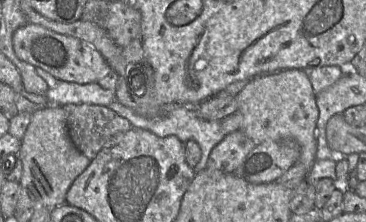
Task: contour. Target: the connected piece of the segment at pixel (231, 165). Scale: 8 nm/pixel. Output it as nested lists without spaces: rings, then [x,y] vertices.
[[[238,129],[224,135],[223,139],[212,149],[207,167],[224,173],[234,173],[256,144]]]

